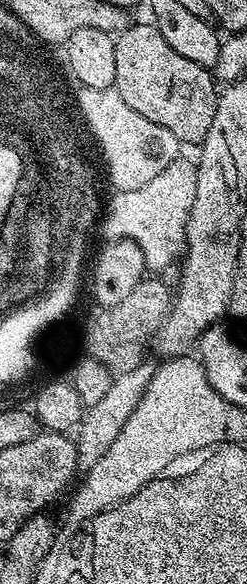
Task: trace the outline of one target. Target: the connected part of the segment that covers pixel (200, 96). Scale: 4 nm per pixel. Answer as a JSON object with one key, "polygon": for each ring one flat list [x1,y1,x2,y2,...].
{"polygon":[[132,23,115,37,117,79,113,88,137,115,145,115,145,119,165,127,165,131,173,131,184,146,198,146,213,124,213,111,217,111,219,102,220,90,212,70,173,51,161,31,157,31,154,24,146,24]]}

